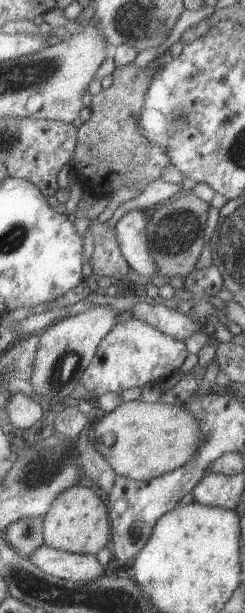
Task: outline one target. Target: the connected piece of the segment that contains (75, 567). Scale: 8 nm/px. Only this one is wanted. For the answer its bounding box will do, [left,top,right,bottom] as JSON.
[27,544,105,584]

